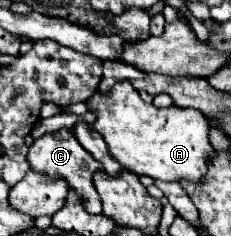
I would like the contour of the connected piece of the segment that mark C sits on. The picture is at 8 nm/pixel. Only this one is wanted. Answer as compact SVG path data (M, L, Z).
M63 127L55 133L45 133L43 137L37 137L33 141L33 145L29 147L27 159L31 163L33 171L45 173L49 177L63 177L71 189L77 191L79 199L83 201L83 205L87 207L89 213L101 213L101 199L93 187L93 171L97 171L101 167L101 163L97 159L91 159L91 155L87 155L87 151L83 151L81 143L75 139L73 131Z

